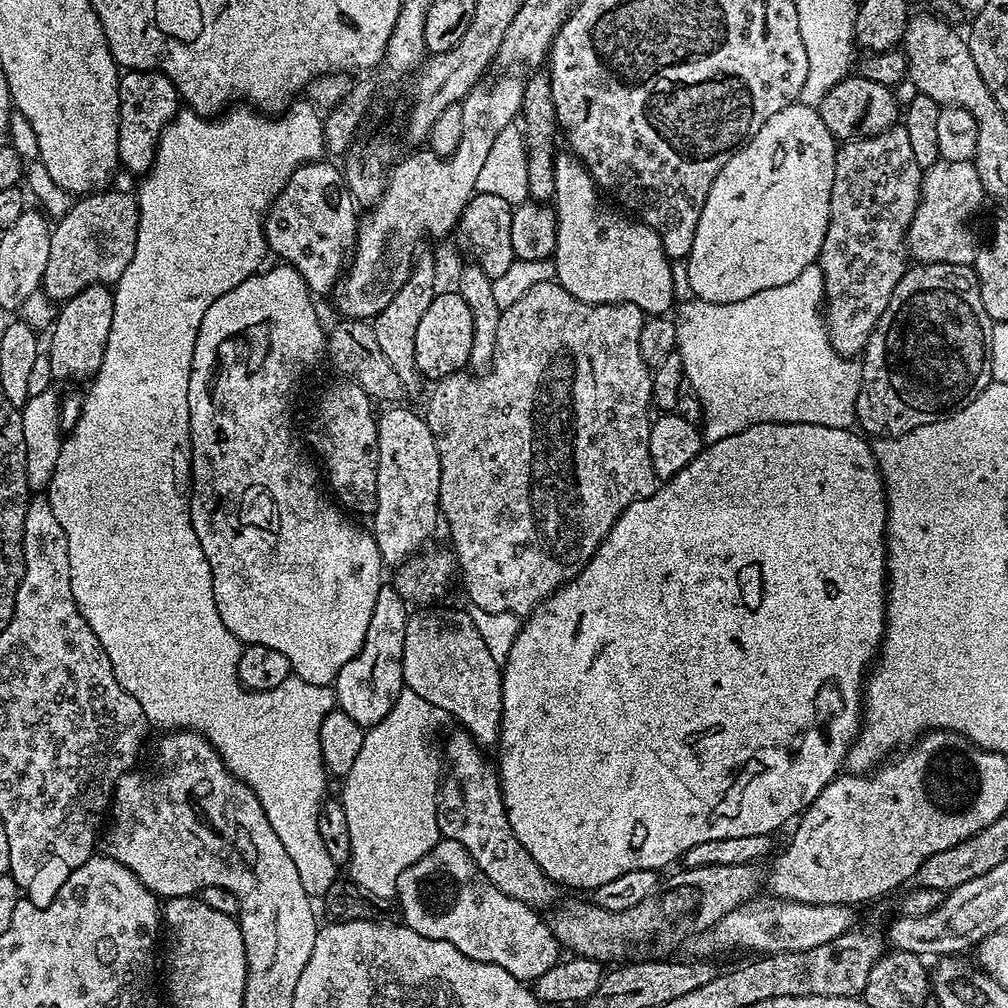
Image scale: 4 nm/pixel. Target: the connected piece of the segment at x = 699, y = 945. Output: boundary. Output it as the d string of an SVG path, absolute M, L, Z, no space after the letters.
M767 898L762 902L749 901L718 918L704 932L697 932L691 937L693 953L704 954L707 948L722 952L726 948L749 948L752 954L769 952L797 952L798 950L814 950L814 946L826 946L826 942L834 942L842 934L852 931L857 923L851 907L846 904L803 904L793 900L777 900Z

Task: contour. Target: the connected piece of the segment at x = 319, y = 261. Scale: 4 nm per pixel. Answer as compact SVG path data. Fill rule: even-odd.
M321 158L313 160L311 164L303 164L298 166L298 170L294 170L294 174L290 174L290 178L286 182L286 186L276 196L275 202L272 203L271 208L268 209L264 217L264 237L268 243L268 251L273 257L277 256L277 261L283 262L289 268L296 268L298 274L302 274L302 278L306 282L306 286L317 297L327 297L335 288L337 280L340 279L345 267L346 261L349 259L350 253L356 243L356 226L358 223L358 205L353 200L352 195L348 193L348 183L344 180L344 173L339 167L335 168L332 164L327 164L327 159Z

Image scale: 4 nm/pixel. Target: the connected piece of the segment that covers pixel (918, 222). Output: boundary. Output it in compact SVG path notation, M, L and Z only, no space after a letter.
M972 160L941 162L923 169L920 201L908 227L906 241L911 259L921 264L975 265L978 243L968 223L983 204L986 204L984 187Z

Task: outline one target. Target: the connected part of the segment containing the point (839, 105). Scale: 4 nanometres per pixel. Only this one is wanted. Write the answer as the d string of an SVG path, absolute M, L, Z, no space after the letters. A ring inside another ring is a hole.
M849 74L842 82L835 84L830 94L822 98L818 111L822 122L826 122L826 130L830 130L830 134L838 142L882 134L887 128L897 127L902 116L895 91L882 82L871 81L861 74Z

